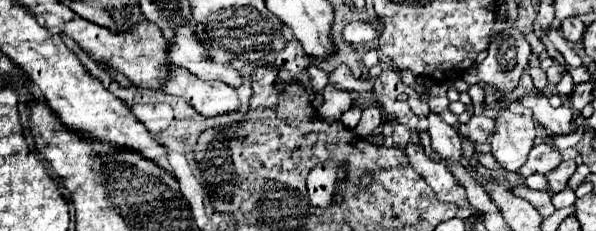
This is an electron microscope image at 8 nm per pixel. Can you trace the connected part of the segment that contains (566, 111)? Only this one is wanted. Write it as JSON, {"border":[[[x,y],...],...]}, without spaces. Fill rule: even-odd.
{"border":[[[524,94],[518,98],[526,108],[532,109],[533,117],[552,134],[570,134],[574,132],[572,120],[570,120],[570,108],[560,106],[552,108],[549,99],[542,94]]]}

